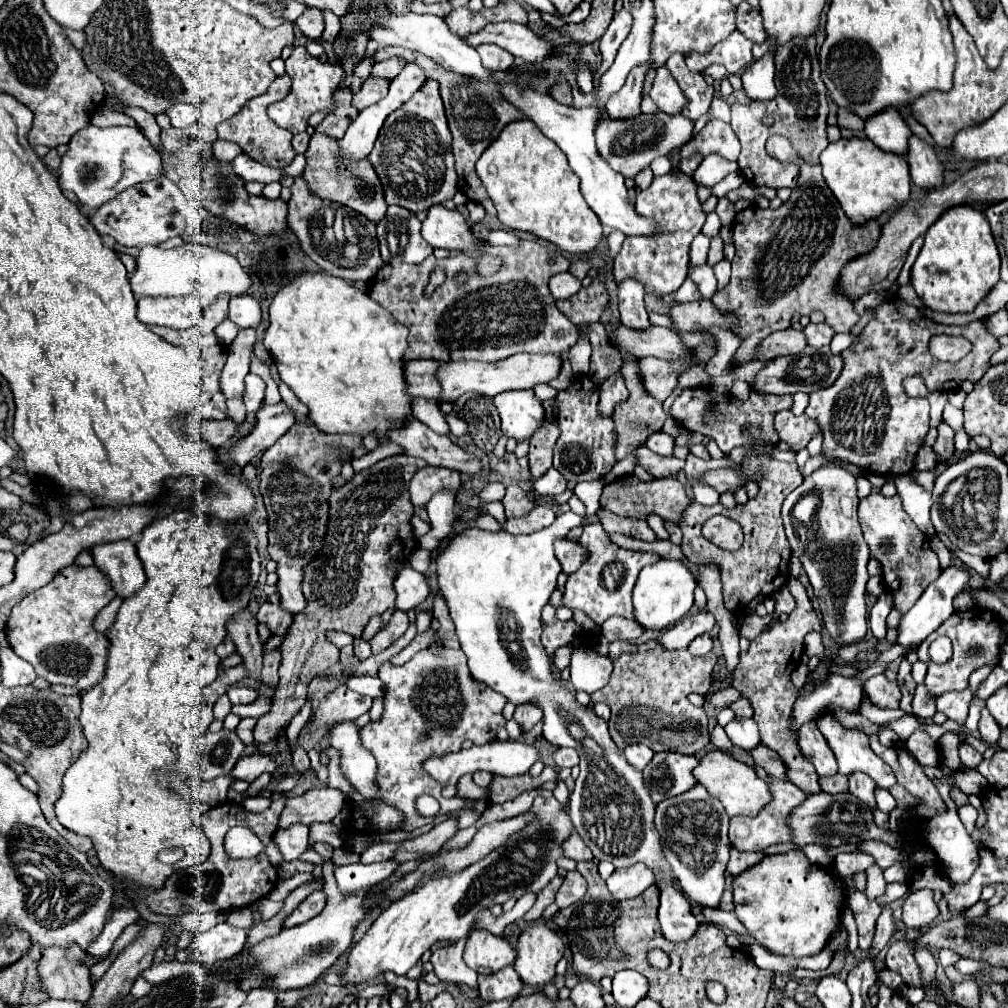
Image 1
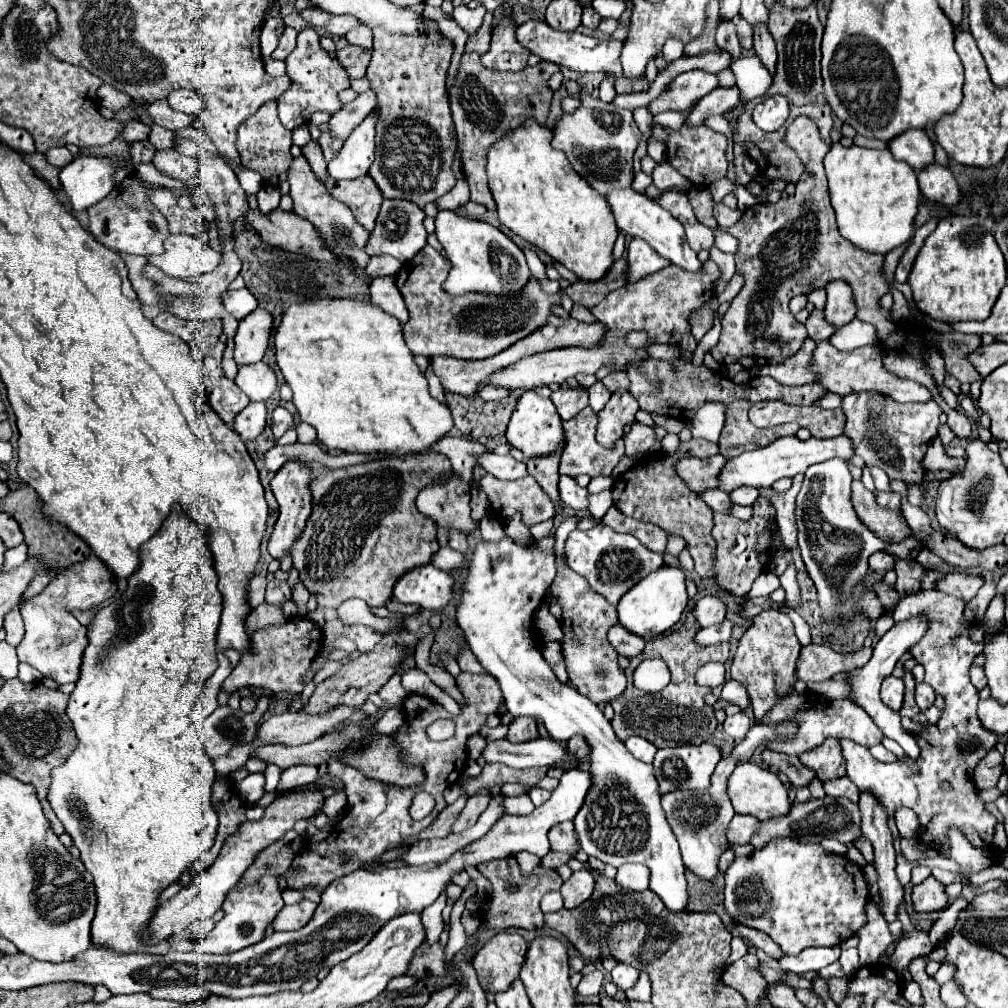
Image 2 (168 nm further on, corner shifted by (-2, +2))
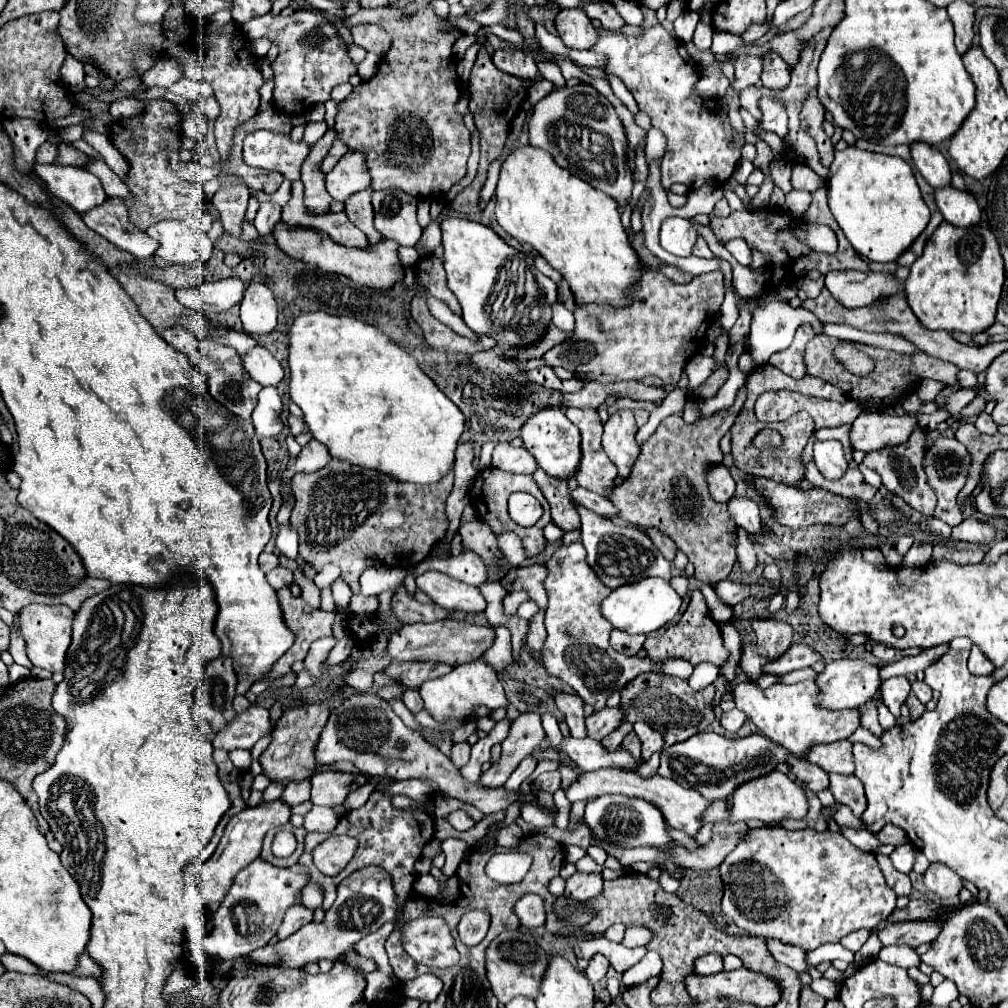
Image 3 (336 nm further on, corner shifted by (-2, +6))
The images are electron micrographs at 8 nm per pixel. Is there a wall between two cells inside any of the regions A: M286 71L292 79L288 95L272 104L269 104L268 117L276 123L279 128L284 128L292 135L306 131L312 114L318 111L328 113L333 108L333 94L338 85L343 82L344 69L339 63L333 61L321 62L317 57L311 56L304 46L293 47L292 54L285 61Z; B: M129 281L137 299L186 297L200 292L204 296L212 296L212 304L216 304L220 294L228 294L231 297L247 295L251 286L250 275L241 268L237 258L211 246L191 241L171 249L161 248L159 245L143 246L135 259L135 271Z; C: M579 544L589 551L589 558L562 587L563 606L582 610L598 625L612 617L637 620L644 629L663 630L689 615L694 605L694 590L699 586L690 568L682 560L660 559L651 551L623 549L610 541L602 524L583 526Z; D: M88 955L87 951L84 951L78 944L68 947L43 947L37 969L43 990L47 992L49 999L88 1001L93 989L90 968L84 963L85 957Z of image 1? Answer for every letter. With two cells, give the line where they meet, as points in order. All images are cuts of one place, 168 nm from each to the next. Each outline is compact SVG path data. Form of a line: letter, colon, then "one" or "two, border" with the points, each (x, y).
A: one
B: one
C: two, border (661, 559), (646, 565), (637, 575), (632, 588), (632, 605), (635, 618)
D: one

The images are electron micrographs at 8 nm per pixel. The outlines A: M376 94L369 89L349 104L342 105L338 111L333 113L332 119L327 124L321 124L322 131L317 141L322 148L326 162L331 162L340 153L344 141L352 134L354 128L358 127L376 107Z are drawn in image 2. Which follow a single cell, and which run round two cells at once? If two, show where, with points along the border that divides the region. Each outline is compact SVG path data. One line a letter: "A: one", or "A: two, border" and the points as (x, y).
A: two, border (327, 123), (328, 133), (333, 138), (339, 138), (343, 141)

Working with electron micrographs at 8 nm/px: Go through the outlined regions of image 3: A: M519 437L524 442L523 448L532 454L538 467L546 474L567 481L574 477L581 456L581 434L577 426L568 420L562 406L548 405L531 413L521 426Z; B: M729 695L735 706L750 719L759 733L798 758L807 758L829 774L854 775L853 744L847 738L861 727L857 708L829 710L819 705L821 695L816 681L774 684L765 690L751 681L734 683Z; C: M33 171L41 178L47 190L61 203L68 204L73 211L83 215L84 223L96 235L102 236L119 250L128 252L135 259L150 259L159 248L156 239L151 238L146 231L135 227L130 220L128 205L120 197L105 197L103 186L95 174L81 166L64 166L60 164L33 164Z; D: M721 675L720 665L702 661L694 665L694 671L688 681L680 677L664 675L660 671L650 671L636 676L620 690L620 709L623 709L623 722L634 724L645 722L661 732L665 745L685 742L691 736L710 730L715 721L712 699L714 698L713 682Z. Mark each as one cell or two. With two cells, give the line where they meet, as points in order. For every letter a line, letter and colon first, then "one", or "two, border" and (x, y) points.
A: one
B: two, border (846, 739), (838, 739), (829, 743), (818, 743), (809, 751), (806, 757)
C: two, border (105, 197), (98, 206), (92, 207), (83, 215)
D: two, border (687, 681), (693, 689), (700, 689), (708, 684), (712, 685)

